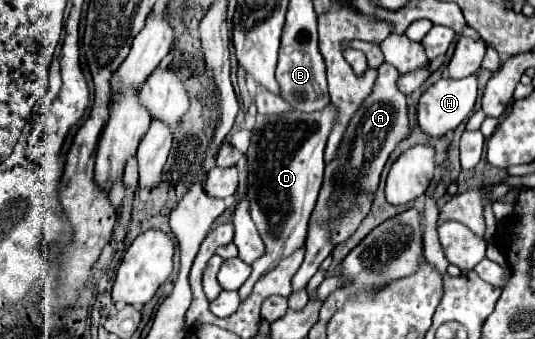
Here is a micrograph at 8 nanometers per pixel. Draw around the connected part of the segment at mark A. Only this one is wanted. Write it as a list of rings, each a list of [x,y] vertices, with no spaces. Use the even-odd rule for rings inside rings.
[[[381,64],[377,68],[377,80],[373,84],[371,96],[363,102],[359,112],[349,122],[349,128],[345,132],[337,158],[329,166],[325,166],[323,188],[319,192],[319,200],[317,200],[317,206],[313,210],[311,224],[309,224],[309,236],[305,242],[307,254],[305,254],[301,268],[293,276],[293,292],[299,292],[307,286],[311,276],[317,272],[319,264],[333,250],[333,244],[329,240],[327,222],[339,218],[347,208],[351,208],[359,190],[371,190],[371,192],[377,190],[379,176],[381,176],[381,170],[383,170],[389,154],[407,134],[407,98],[395,86],[397,76],[399,76],[399,72],[391,64]]]

